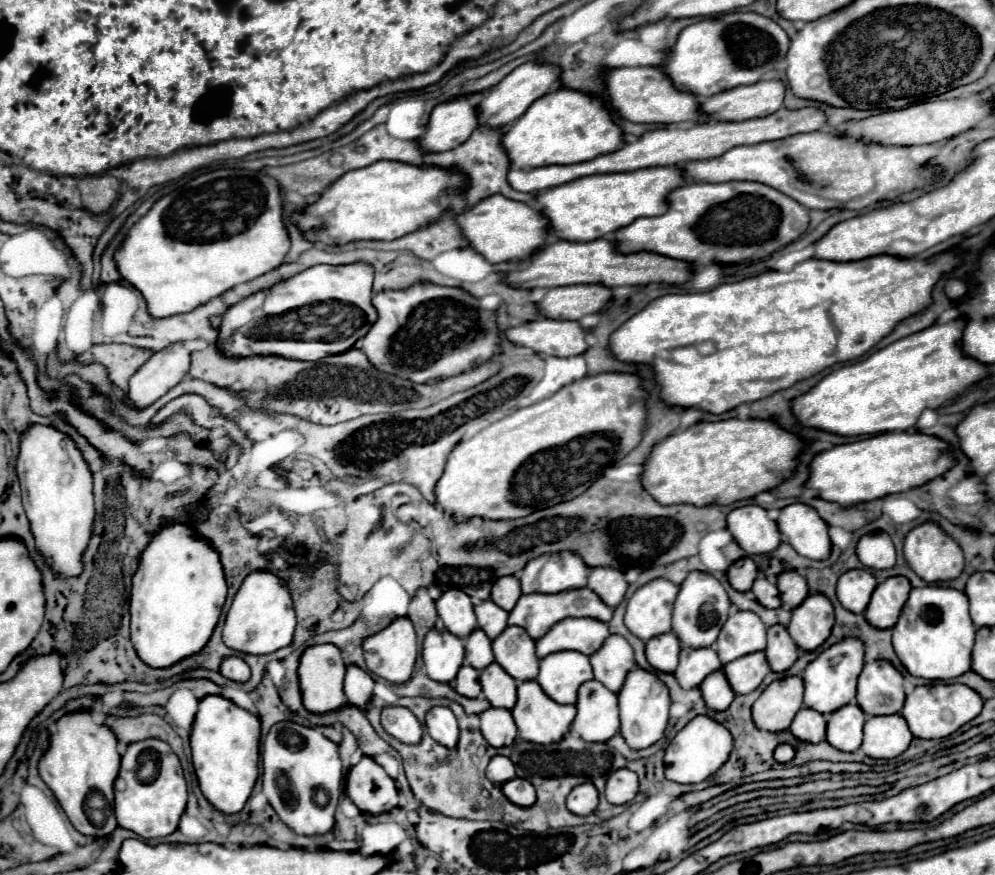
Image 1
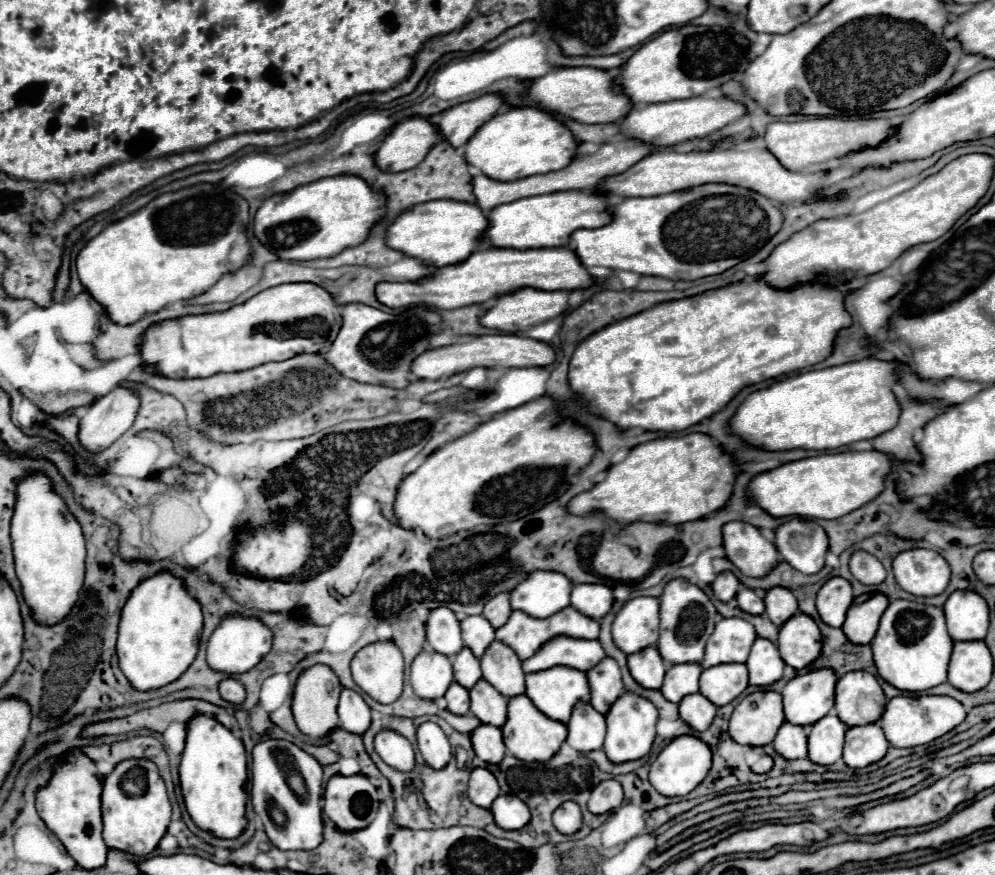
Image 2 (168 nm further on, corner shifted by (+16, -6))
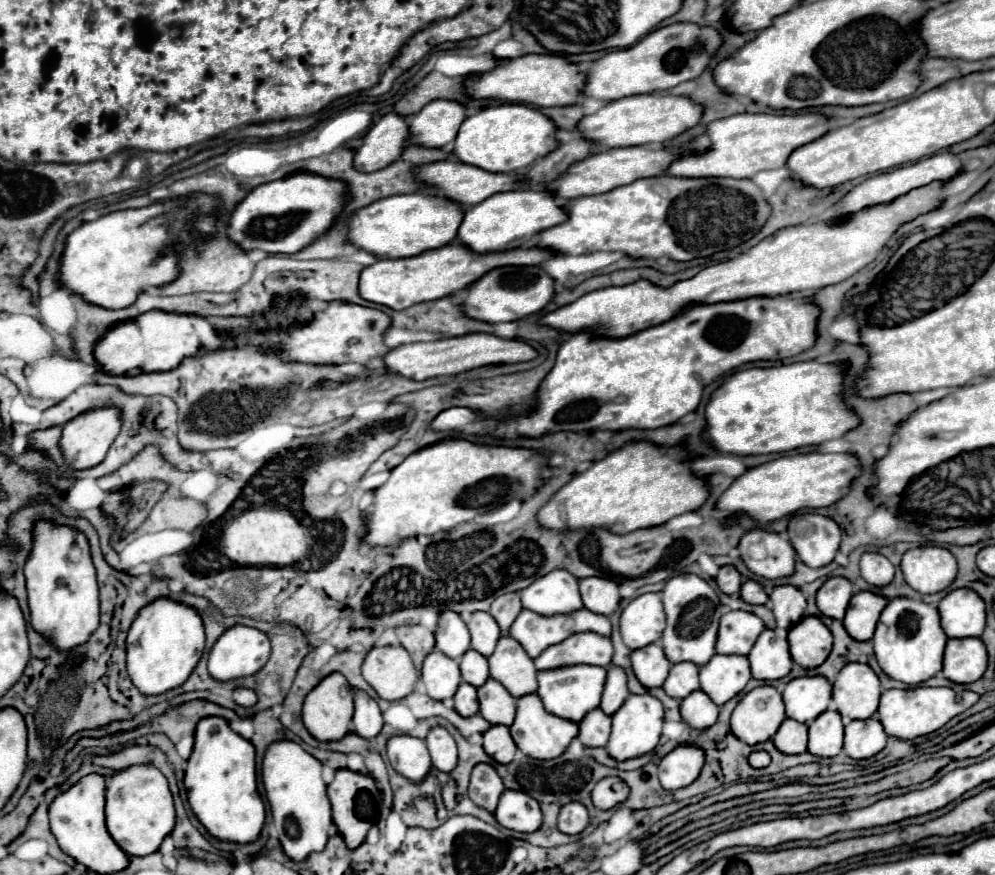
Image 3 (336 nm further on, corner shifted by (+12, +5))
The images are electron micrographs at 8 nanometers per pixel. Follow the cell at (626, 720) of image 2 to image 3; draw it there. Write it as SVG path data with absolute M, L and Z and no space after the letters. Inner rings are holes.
M630 695L624 705L612 715L612 733L606 743L606 751L610 757L616 761L632 759L644 753L650 753L658 741L660 741L660 731L662 731L662 721L664 721L664 709L660 701L652 695Z

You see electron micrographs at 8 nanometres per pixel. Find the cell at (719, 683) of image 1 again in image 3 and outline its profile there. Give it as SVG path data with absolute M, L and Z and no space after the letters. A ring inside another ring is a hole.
M700 689L690 693L680 705L682 719L694 729L708 729L708 725L714 725L718 711L718 705Z

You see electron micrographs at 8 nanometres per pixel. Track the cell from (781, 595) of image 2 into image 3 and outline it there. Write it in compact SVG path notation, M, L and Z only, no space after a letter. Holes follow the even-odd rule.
M778 585L770 593L772 601L772 611L778 623L778 629L790 629L796 625L796 621L802 619L804 609L806 609L806 599L802 591L794 585Z

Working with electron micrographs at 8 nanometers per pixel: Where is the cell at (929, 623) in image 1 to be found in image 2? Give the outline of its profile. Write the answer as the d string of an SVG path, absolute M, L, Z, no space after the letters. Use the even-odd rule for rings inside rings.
M894 600L882 614L880 628L870 642L878 674L898 690L924 692L946 682L952 654L952 638L946 630L942 608L910 600Z

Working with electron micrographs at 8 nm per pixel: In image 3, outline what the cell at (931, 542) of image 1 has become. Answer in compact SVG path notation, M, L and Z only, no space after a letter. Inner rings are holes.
M938 545L908 549L902 555L900 567L906 583L922 595L946 589L956 577L954 555Z

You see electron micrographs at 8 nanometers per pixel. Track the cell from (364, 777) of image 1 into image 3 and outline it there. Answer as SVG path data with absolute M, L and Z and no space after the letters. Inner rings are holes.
M338 769L334 781L328 785L328 799L332 803L332 819L338 827L338 833L344 837L350 849L358 847L364 839L372 823L378 821L378 811L382 805L382 793L376 787L376 781L370 775L356 773L350 769Z

